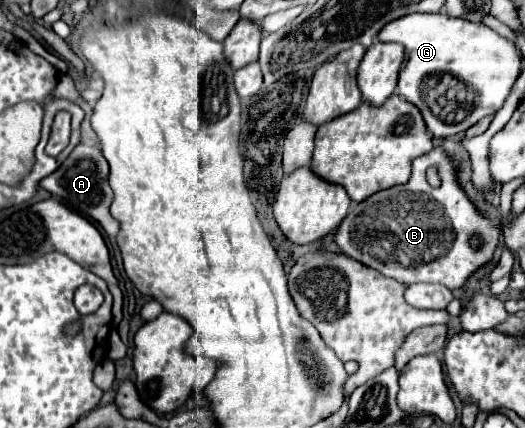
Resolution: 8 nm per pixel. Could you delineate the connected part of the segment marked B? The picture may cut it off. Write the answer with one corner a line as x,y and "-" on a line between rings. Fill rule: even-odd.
433,148
413,160
413,174
407,184
387,188
353,204
335,234
335,242
343,254
399,280
405,286
437,282
449,290
459,290
475,270
491,262
493,252
499,246
501,228
503,218
483,216
469,200
459,182
459,166
451,154
445,148
-
429,166
439,168
439,188
431,188
425,180
425,170
-
473,234
483,236
483,250
471,248
469,238

